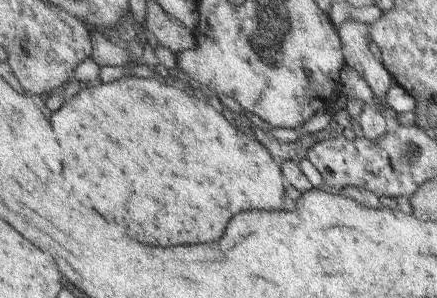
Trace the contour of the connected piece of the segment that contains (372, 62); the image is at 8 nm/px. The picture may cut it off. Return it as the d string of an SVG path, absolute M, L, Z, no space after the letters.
M347 19L339 26L347 64L358 70L372 93L383 103L393 80L375 54L369 50L370 32L363 22Z

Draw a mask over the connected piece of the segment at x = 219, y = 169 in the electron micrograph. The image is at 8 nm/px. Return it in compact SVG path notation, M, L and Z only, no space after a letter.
M130 76L103 86L99 84L92 83L97 88L81 90L53 114L53 130L61 136L61 152L57 156L65 156L65 180L71 184L79 202L93 200L93 208L109 214L105 218L123 218L123 226L133 226L139 242L153 246L215 242L225 234L229 220L243 210L285 208L287 190L281 166L257 138L231 126L209 102L155 78Z

